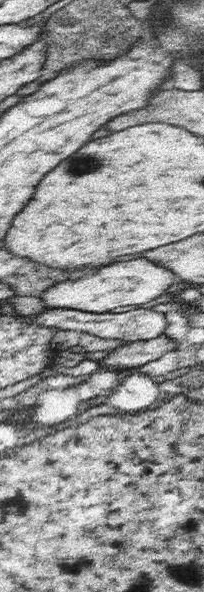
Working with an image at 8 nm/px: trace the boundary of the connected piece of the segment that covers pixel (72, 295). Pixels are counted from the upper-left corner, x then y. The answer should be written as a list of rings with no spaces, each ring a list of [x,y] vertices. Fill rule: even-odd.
[[[146,258],[132,259],[132,261],[106,265],[92,277],[82,277],[80,281],[64,281],[58,283],[56,287],[48,287],[39,297],[43,300],[46,309],[65,307],[100,314],[110,312],[116,307],[148,303],[168,292],[176,281],[179,281],[177,275],[167,267],[152,263]]]

